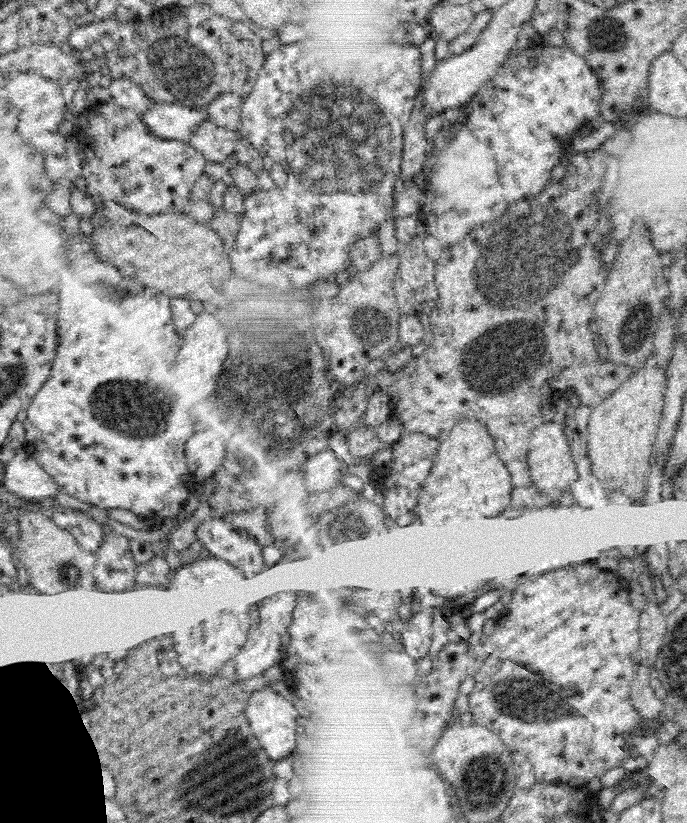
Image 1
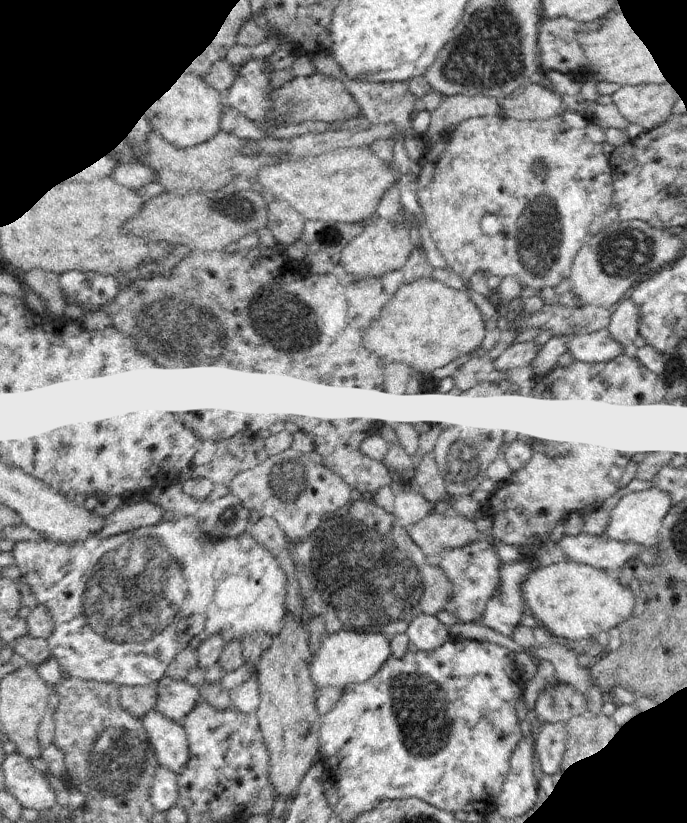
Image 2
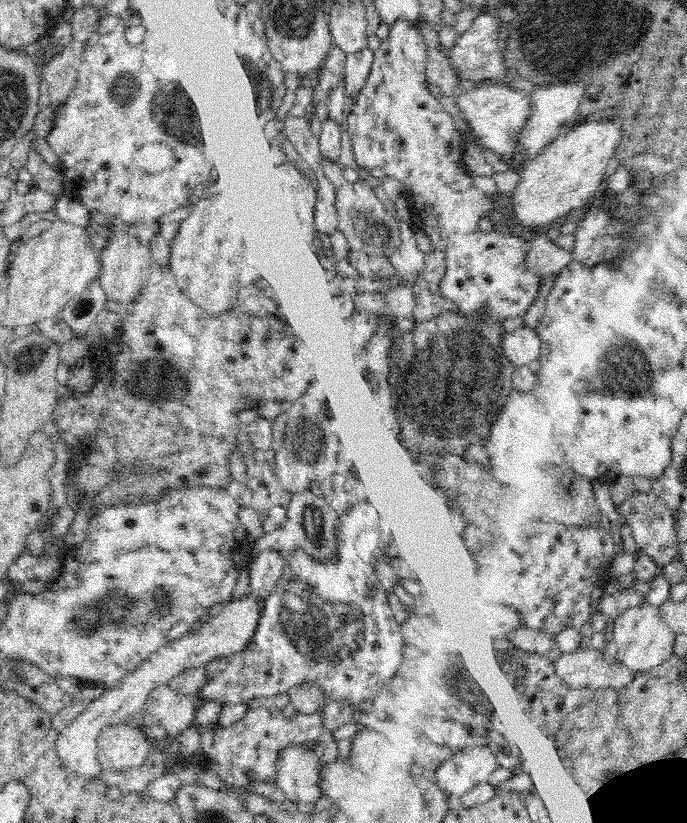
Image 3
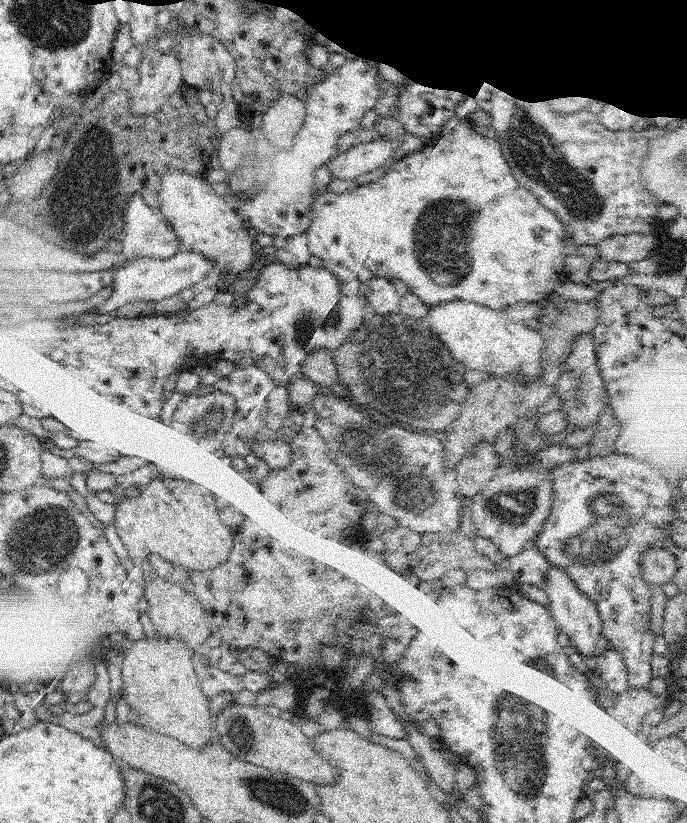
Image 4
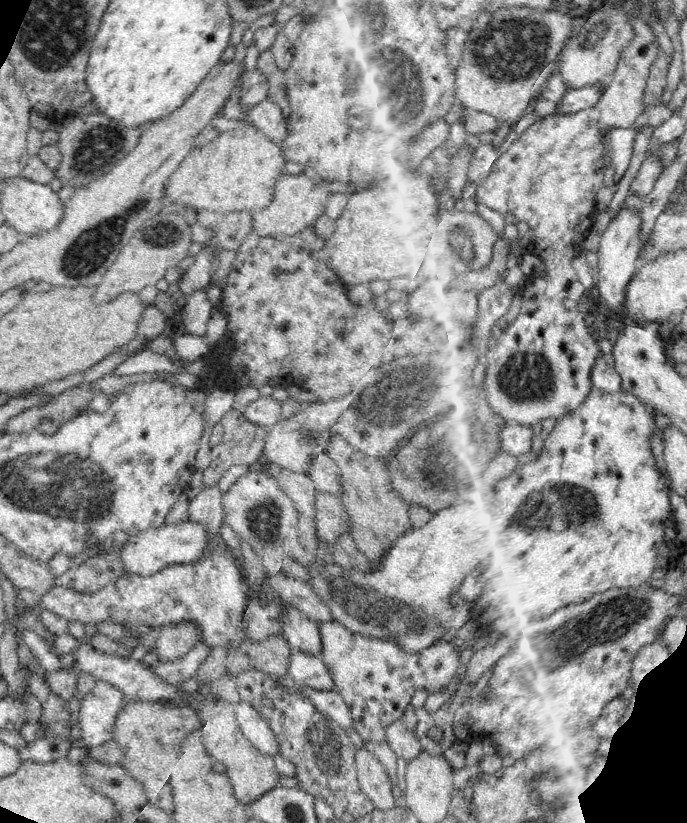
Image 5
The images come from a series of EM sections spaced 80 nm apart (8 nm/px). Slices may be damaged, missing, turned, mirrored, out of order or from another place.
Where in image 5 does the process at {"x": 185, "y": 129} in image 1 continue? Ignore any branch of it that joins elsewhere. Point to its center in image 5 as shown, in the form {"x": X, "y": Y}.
{"x": 304, "y": 669}

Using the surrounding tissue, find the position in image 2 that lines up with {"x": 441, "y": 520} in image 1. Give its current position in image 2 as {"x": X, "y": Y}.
{"x": 459, "y": 330}

